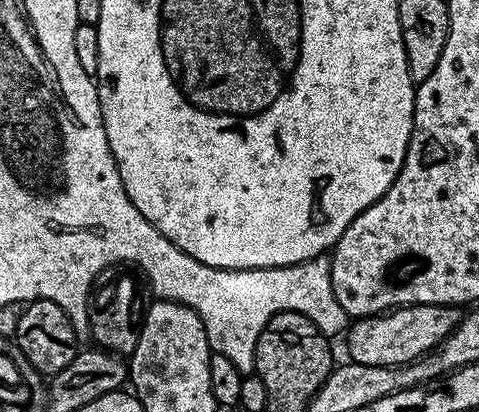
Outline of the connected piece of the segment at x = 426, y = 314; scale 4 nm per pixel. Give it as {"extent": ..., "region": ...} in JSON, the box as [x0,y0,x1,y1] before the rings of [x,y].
{"extent":[347,305,463,365],"region":[[[402,305],[371,317],[356,318],[347,330],[348,360],[355,365],[405,365],[432,353],[457,330],[463,313],[452,305]]]}

